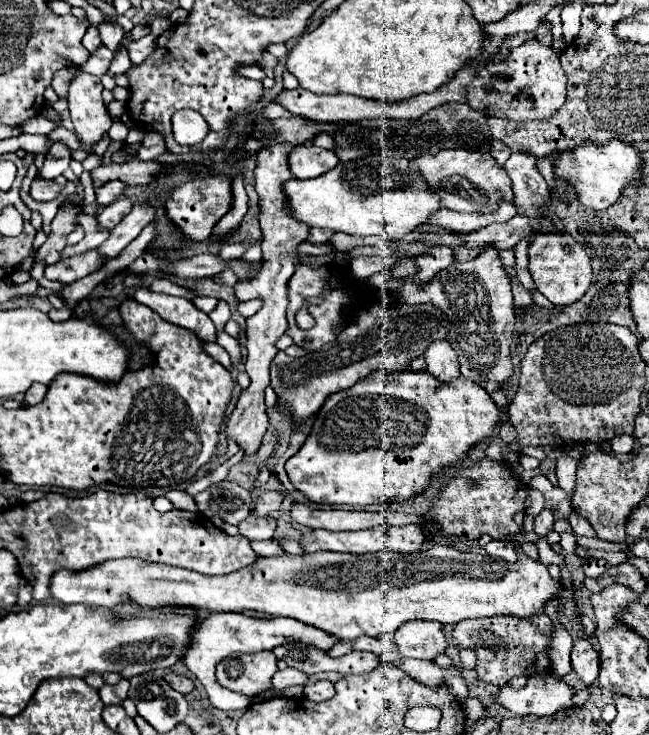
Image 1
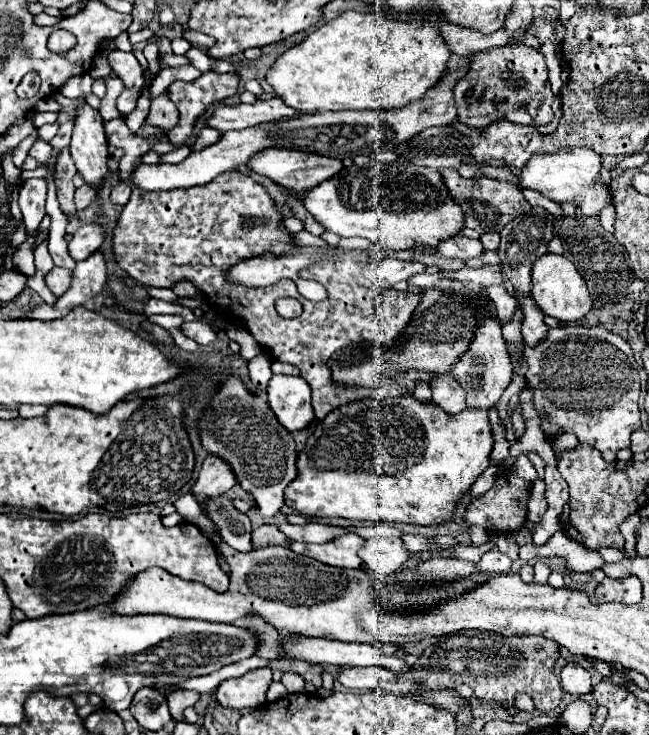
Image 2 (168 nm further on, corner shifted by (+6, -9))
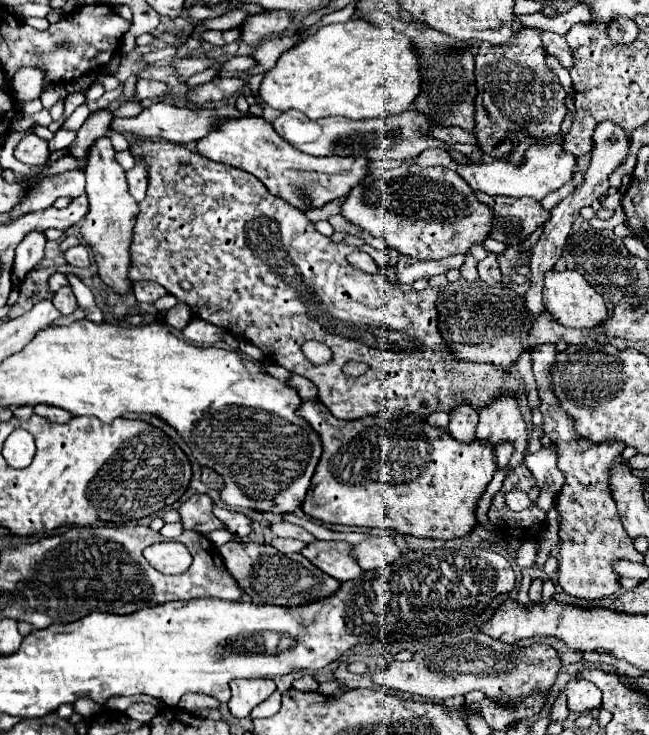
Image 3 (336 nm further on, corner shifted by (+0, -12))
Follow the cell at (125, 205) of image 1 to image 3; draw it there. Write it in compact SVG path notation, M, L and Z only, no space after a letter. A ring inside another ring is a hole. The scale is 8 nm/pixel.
M79 244L79 246L75 246L75 248L69 248L69 250L65 252L65 260L67 260L67 264L71 264L71 266L87 268L87 266L91 264L91 260L89 260L89 248L87 248L85 244Z

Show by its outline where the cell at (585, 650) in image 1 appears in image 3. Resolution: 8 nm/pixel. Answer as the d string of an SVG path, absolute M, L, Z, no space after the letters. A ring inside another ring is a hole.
M573 678L565 686L567 696L567 708L575 714L585 714L601 706L601 690L581 678Z

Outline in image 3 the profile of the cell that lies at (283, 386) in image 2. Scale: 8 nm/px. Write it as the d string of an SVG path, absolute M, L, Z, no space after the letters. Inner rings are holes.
M319 400L303 402L299 412L305 420L309 420L311 427L321 434L323 440L323 456L311 480L311 494L307 494L307 500L301 506L309 518L327 524L369 526L393 530L401 536L439 540L469 536L477 526L477 500L483 496L497 470L495 452L489 442L475 440L471 444L461 444L447 432L429 426L413 414L399 416L397 420L365 416L363 420L349 422L333 418Z

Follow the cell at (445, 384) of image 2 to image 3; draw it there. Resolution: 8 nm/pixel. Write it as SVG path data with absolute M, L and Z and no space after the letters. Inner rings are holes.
M463 404L461 408L455 408L451 414L449 414L451 422L449 422L449 434L453 438L457 438L459 442L473 442L475 440L475 428L477 428L477 420L479 420L479 414Z

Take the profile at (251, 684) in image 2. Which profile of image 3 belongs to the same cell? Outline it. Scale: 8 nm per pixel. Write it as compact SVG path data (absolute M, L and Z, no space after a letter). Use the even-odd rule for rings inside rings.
M237 678L231 680L231 700L229 710L235 718L245 718L251 714L251 710L267 700L275 692L273 680L255 680L255 678Z

